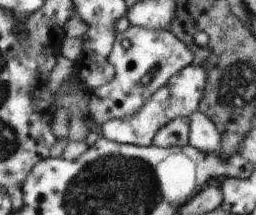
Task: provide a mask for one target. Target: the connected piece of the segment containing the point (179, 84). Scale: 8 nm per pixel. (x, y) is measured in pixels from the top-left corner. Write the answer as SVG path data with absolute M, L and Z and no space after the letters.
M188 65L182 72L173 78L167 85L164 85L154 96L142 107L142 111L134 113L132 117L126 119L114 119L108 121L101 127L102 137L108 141L120 144L133 144L138 146L150 146L154 144L154 139L158 131L178 119L178 117L190 117L200 108L200 103L204 98L204 91L208 84L208 71L202 65Z

